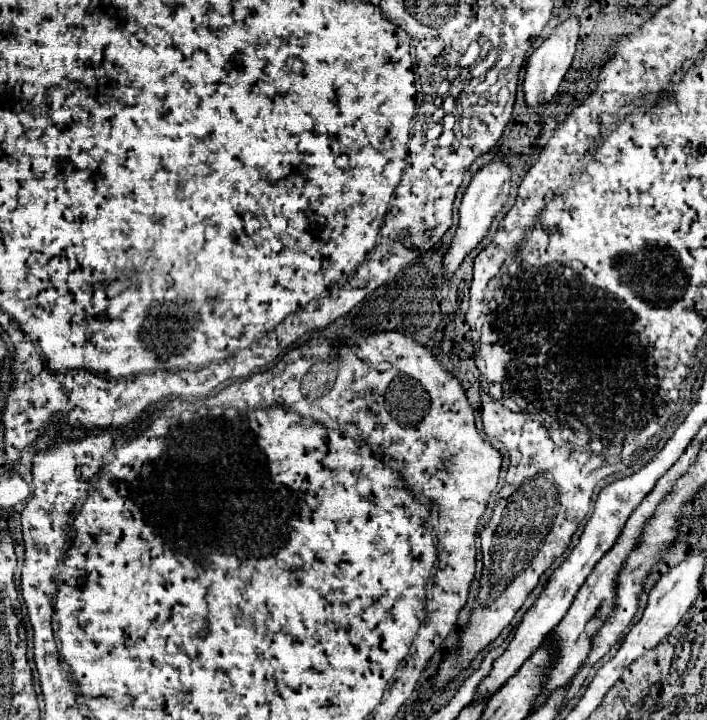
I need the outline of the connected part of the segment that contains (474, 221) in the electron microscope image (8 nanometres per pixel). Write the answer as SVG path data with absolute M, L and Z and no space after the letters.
M500 160L490 162L472 178L468 190L464 192L462 204L460 204L460 224L458 224L458 228L452 236L450 248L444 256L444 264L442 264L442 272L440 272L442 280L450 280L450 276L460 268L460 264L466 260L466 256L488 236L494 216L500 212L500 208L508 200L508 192L510 192L510 168Z

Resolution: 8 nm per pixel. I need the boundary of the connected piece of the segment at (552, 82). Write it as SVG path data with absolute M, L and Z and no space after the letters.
M570 18L564 24L560 24L550 38L528 58L526 64L526 76L524 76L524 102L528 110L540 110L544 108L548 102L554 100L560 82L564 80L564 74L568 72L570 64L572 64L572 56L576 50L576 42L578 42L578 20Z

